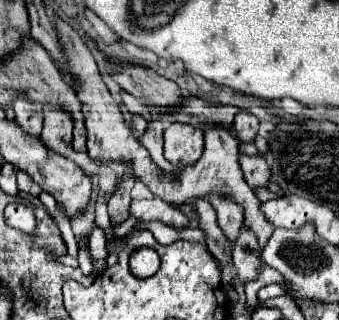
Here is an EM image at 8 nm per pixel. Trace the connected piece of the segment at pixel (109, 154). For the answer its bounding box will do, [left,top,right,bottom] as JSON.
[53,16,273,248]

